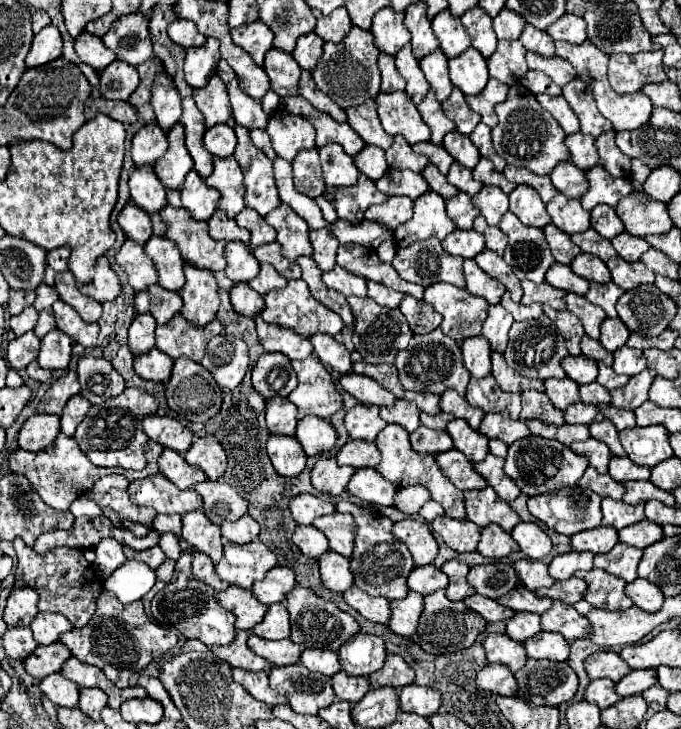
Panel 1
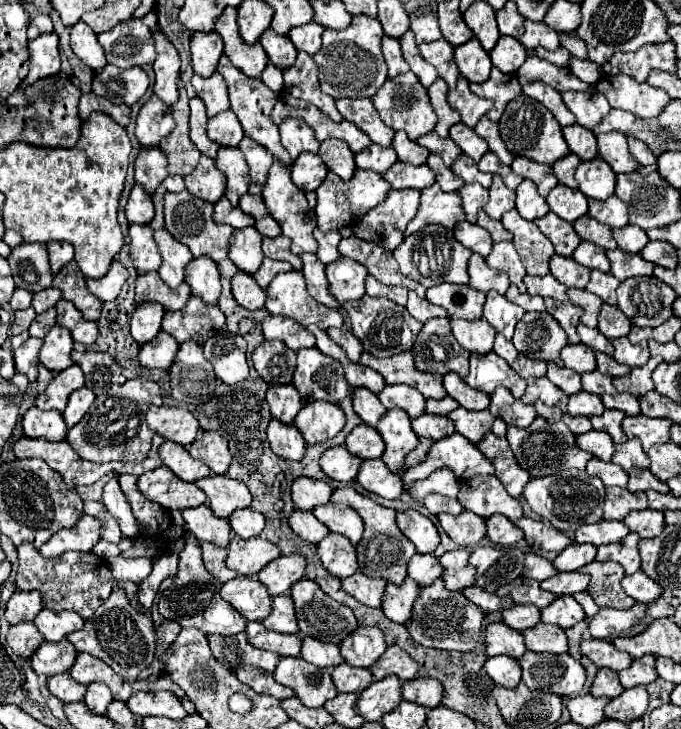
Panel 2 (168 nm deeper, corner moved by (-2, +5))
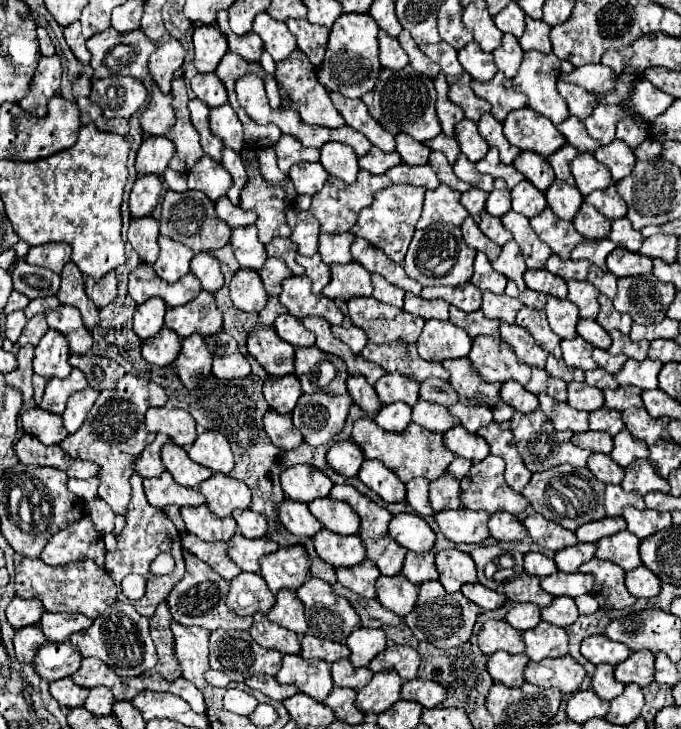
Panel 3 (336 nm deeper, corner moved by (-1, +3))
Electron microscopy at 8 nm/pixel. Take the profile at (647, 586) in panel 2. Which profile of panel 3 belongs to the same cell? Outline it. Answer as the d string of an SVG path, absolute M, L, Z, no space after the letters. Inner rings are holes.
M637 567L635 571L627 571L625 573L625 585L629 589L629 593L637 599L653 599L659 595L661 591L661 583L657 579L655 573L651 573L647 567Z

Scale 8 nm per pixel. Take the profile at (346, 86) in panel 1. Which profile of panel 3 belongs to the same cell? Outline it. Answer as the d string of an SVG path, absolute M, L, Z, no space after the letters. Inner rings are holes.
M345 13L335 21L329 33L327 51L323 63L317 67L317 79L327 91L337 91L345 97L361 99L367 91L371 91L379 79L381 63L379 63L379 47L377 47L379 25L369 13Z

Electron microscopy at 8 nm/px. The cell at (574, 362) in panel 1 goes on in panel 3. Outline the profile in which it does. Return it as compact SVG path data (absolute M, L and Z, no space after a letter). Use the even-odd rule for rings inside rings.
M581 337L571 339L571 341L561 341L561 349L563 349L563 361L573 369L589 371L597 367L597 363L591 357L593 347Z

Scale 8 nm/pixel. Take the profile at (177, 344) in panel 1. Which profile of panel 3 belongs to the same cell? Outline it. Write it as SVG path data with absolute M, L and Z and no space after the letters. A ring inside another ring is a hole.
M201 291L199 297L181 307L171 307L165 313L165 325L185 339L193 333L201 337L215 335L221 329L221 311L215 305L215 297L209 291Z

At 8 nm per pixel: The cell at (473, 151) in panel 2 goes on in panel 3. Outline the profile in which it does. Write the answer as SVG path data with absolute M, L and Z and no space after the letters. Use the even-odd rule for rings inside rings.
M463 119L457 123L455 127L455 139L459 141L461 145L461 151L467 155L469 161L479 161L483 155L487 155L489 151L489 145L487 141L479 135L477 131L477 125L469 119Z

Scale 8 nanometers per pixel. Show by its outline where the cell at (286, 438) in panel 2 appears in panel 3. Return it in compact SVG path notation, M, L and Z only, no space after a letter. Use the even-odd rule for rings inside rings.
M267 411L267 415L263 417L263 425L265 425L265 431L271 439L271 443L279 449L285 449L285 451L293 451L295 447L299 447L303 443L303 435L301 431L293 425L291 421L291 415L281 415L277 411Z

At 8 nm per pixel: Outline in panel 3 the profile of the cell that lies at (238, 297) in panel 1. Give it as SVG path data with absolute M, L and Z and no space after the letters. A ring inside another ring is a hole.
M239 269L231 279L231 299L241 311L261 311L267 303L267 293L259 275L251 269Z

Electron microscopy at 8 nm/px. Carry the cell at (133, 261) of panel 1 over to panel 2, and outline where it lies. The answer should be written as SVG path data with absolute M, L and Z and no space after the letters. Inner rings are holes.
M130 225L130 255L138 273L158 271L162 257L150 225Z

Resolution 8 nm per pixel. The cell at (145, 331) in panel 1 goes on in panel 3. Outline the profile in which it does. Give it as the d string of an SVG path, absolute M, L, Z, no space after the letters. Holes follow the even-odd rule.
M149 299L147 303L139 305L133 315L133 331L139 339L149 339L163 327L163 315L167 311L167 305L163 299Z

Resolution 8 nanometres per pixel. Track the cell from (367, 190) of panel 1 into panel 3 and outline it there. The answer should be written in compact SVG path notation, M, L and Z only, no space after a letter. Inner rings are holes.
M359 171L357 181L351 183L351 185L343 183L341 179L329 177L327 183L323 185L323 189L313 195L313 203L311 203L309 211L319 221L321 233L347 233L351 229L351 225L355 225L355 219L357 219L359 211L363 207L369 207L373 203L375 193L389 187L389 185L391 185L391 179L387 179L387 175L371 175L367 171Z

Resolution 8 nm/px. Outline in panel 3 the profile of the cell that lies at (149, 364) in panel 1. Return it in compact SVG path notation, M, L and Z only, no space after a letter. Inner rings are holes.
M163 327L155 337L143 341L141 355L147 363L157 365L157 367L165 367L177 359L179 351L181 351L179 337L171 329Z

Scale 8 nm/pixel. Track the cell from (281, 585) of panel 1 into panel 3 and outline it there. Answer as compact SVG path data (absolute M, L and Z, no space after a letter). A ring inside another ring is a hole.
M301 545L281 547L261 559L261 577L277 593L281 589L299 589L309 577L309 557Z

